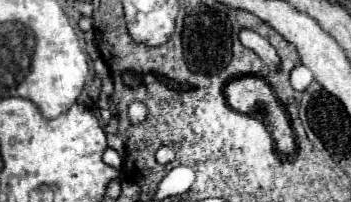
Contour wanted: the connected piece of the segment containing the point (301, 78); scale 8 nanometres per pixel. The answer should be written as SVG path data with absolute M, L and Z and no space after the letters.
M297 65L289 75L289 83L295 91L305 91L311 85L311 81L313 81L313 75L305 65Z

